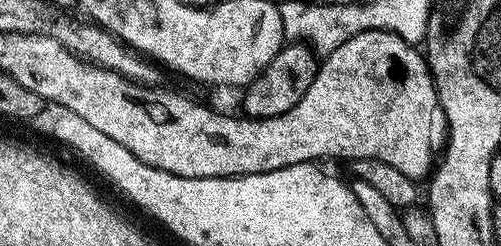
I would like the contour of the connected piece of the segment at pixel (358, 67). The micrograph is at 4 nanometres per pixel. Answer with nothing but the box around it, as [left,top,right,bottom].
[169,29,447,179]

